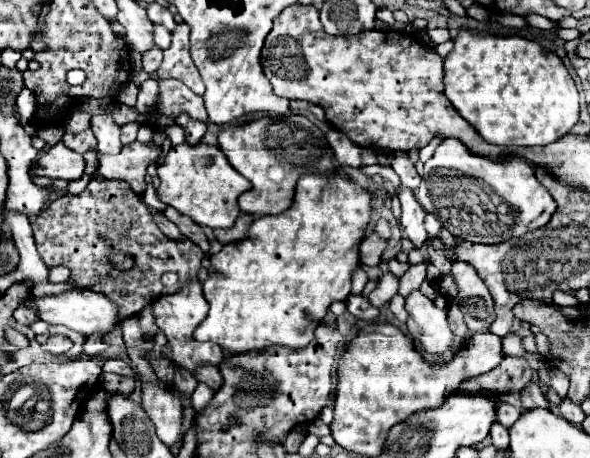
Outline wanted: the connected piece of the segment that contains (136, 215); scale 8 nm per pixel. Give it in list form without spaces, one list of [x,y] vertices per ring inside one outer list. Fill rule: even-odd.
[[[90,180],[78,196],[64,194],[32,220],[32,230],[44,264],[68,266],[68,284],[76,290],[106,294],[106,298],[118,306],[118,320],[140,314],[144,306],[152,304],[154,298],[160,298],[162,294],[174,294],[178,288],[164,286],[162,276],[174,272],[186,284],[198,276],[204,258],[200,246],[190,242],[186,236],[180,240],[166,238],[154,224],[144,200],[122,180]],[[118,250],[134,256],[136,266],[132,270],[120,272],[110,266],[108,256]]]

